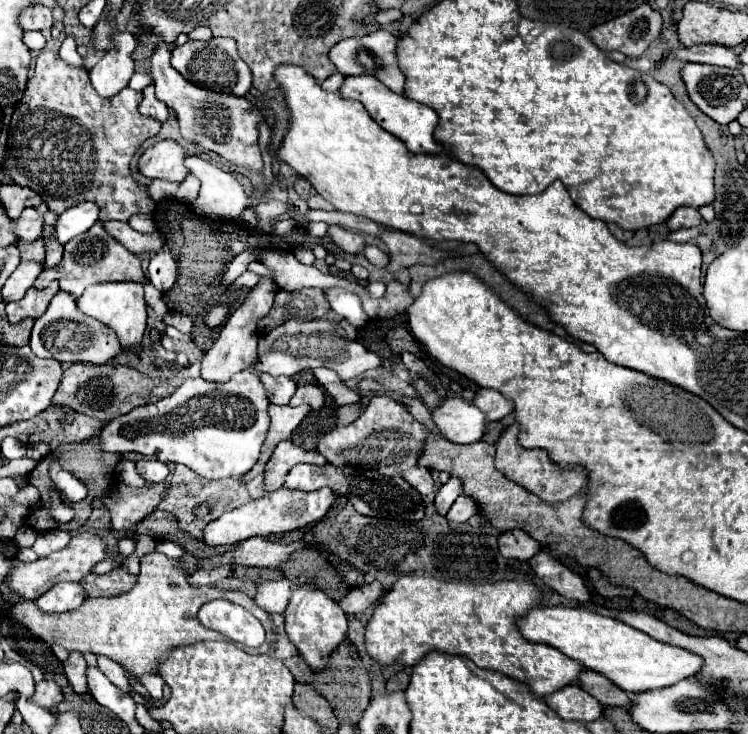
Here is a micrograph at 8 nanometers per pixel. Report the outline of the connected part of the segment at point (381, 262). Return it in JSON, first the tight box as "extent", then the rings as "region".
{"extent":[364,245,389,268],"region":[[[373,245],[366,246],[364,255],[373,265],[377,266],[378,268],[383,268],[389,263],[389,256]]]}

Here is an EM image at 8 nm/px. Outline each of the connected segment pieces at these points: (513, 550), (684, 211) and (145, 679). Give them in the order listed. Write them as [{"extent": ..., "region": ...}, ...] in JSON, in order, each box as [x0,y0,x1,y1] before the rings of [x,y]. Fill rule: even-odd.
[{"extent":[498,530,542,560],"region":[[[511,530],[500,535],[498,549],[506,558],[530,560],[542,550],[542,545],[523,530]]]},{"extent":[668,206,702,230],"region":[[[684,206],[684,208],[678,208],[670,218],[668,218],[668,228],[670,230],[680,230],[680,228],[692,228],[692,226],[698,226],[702,224],[702,216],[696,208],[690,208],[690,206]]]},{"extent":[141,674,165,700],"region":[[[145,674],[141,677],[141,684],[147,689],[154,700],[160,700],[162,698],[165,682],[160,676]]]}]

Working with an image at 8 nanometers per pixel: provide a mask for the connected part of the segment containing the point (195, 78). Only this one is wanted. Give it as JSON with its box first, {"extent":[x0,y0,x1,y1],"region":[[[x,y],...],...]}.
{"extent":[172,38,252,96],"region":[[[212,38],[208,42],[188,40],[186,44],[172,50],[172,68],[176,68],[192,84],[200,84],[200,88],[214,92],[246,96],[252,88],[252,72],[238,56],[236,42],[232,38]]]}

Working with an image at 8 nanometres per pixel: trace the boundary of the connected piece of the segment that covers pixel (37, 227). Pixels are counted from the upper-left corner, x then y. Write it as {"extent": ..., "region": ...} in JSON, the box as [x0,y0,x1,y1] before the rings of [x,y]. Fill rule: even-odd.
{"extent":[16,206,44,240],"region":[[[32,206],[24,208],[24,212],[22,212],[22,216],[18,218],[18,224],[16,224],[18,238],[36,240],[42,234],[42,228],[44,228],[42,214],[36,208],[32,208]]]}

